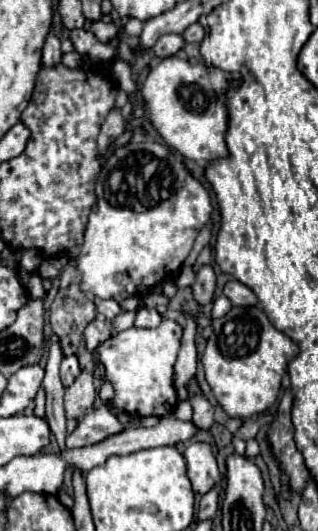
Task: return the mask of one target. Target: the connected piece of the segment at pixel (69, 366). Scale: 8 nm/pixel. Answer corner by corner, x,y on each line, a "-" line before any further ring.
75,354
63,356
63,362
61,362
61,382
63,382
65,386
73,384
73,380
77,378
79,372
81,372
81,368
79,368
77,356
75,356

